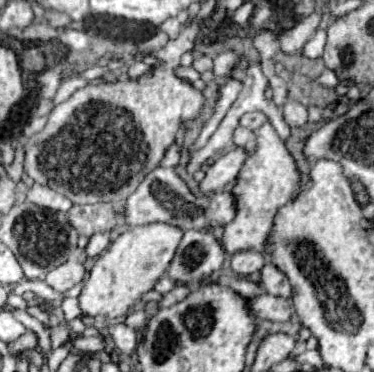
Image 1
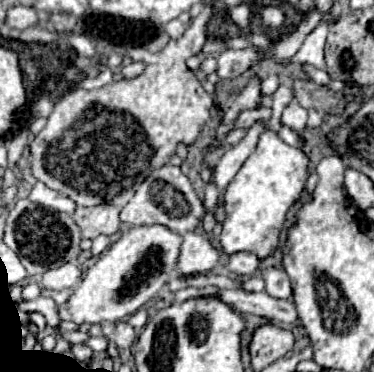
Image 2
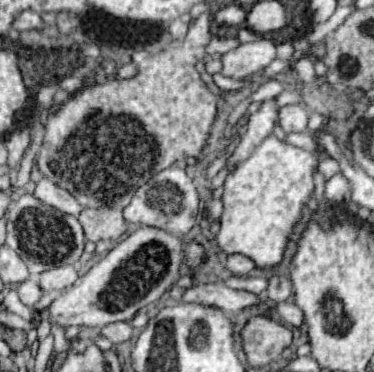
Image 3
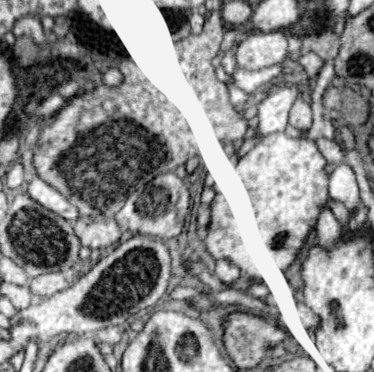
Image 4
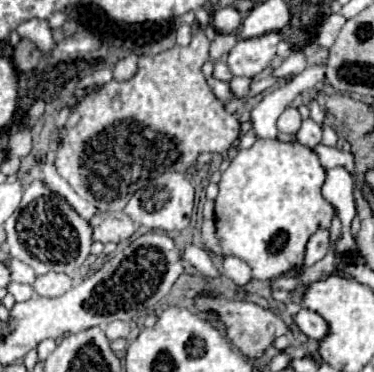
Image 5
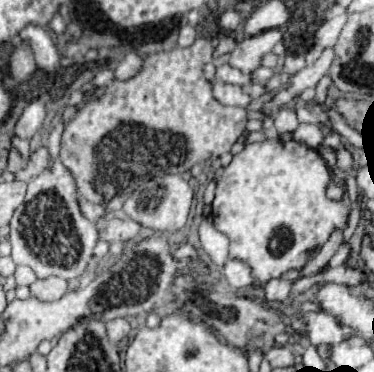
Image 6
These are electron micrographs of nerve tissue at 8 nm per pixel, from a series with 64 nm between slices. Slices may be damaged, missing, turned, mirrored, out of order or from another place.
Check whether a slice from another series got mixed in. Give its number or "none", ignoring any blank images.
none

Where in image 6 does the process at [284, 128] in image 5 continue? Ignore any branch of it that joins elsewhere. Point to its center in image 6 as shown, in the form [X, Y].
[287, 122]

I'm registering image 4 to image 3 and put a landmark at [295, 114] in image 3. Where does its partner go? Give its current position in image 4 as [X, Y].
[304, 109]

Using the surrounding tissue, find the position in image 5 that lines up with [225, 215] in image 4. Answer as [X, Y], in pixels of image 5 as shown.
[233, 210]

